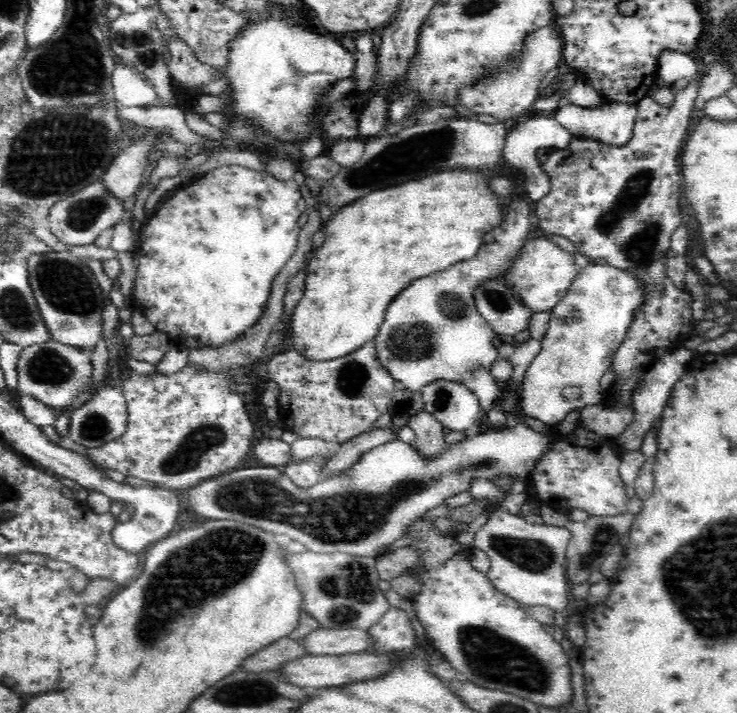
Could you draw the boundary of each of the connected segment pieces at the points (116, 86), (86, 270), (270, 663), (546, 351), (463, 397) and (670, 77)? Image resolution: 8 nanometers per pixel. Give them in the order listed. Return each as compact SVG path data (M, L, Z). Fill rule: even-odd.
M116 58L116 64L111 78L113 84L113 101L118 106L138 106L157 104L160 95L156 93L153 85L147 84L138 72L128 68Z
M58 247L46 254L27 256L30 287L52 340L91 351L102 338L104 293L93 270L74 250Z
M284 637L266 648L254 652L252 656L244 658L240 664L239 670L252 672L276 671L282 668L286 662L308 655L306 647L292 638Z
M602 261L582 262L566 296L551 310L541 349L526 369L517 400L522 412L554 427L572 410L604 403L606 391L600 387L600 378L612 366L614 354L634 322L634 314L642 306L644 291L634 273L627 276L626 272ZM566 386L580 388L578 398L566 400L562 395Z
M434 380L421 393L425 411L452 432L468 430L483 415L479 398L460 382Z
M664 50L660 54L657 72L659 82L673 85L676 80L690 82L701 75L701 72L698 71L698 64L687 54L675 50Z

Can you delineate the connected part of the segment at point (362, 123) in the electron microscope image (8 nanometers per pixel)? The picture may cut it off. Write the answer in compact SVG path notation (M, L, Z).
M372 96L368 105L358 115L359 133L368 137L378 137L387 134L386 125L389 124L389 106L391 101L383 96Z

